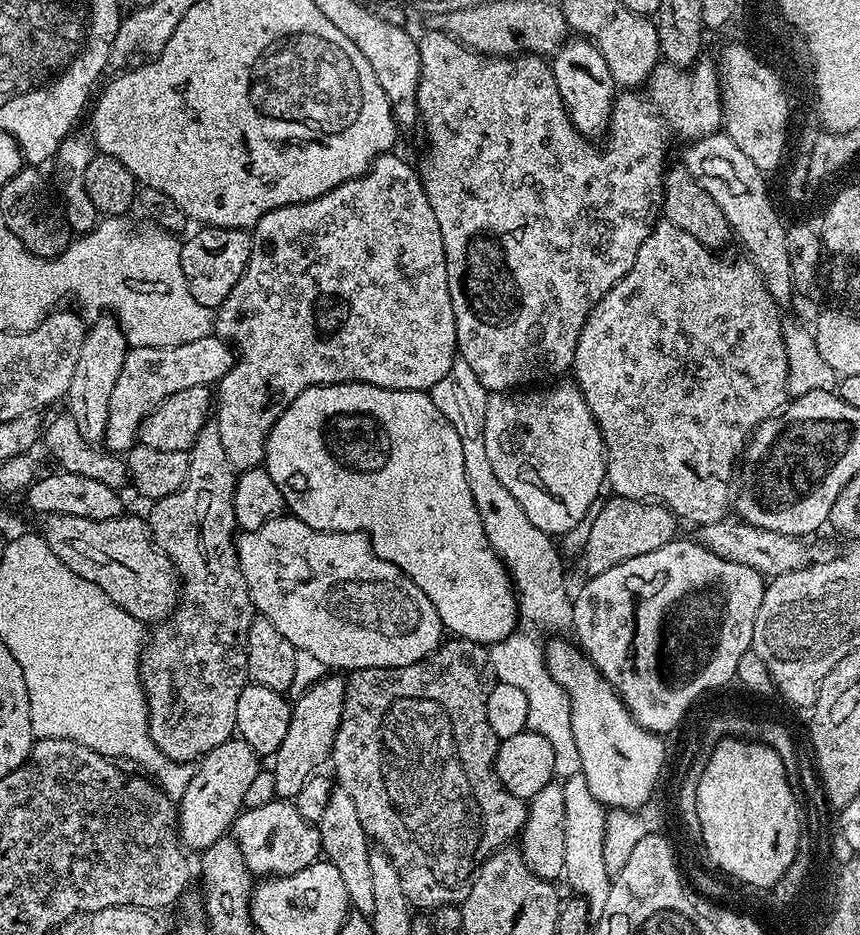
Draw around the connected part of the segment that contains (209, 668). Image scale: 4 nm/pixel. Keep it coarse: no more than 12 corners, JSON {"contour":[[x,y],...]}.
{"contour":[[215,422],[146,523],[182,581],[140,683],[177,764],[233,739],[258,613]]}

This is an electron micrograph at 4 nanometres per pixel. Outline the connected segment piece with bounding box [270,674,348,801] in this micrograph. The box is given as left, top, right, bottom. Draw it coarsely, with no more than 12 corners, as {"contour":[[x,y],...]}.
{"contour":[[343,675],[294,700],[270,764],[291,801],[329,763],[342,722]]}

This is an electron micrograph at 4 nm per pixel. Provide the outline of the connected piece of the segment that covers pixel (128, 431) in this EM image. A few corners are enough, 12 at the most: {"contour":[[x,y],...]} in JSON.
{"contour":[[233,345],[129,347],[103,439],[127,453],[161,402],[215,385]]}

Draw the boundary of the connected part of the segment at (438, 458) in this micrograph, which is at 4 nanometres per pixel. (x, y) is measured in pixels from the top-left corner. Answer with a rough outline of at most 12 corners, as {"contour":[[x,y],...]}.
{"contour":[[302,390],[262,466],[363,532],[453,637],[517,631],[427,391]]}

